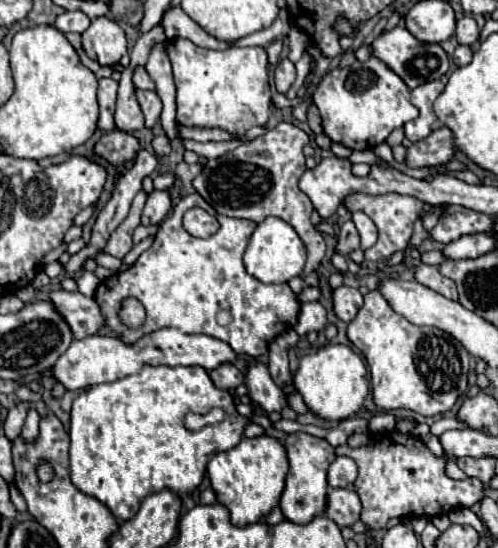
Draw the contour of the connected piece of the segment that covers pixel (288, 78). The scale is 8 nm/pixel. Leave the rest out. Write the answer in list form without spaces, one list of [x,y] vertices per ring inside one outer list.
[[[281,59],[275,67],[275,89],[279,93],[287,93],[287,89],[293,85],[295,81],[295,65],[289,59]]]

